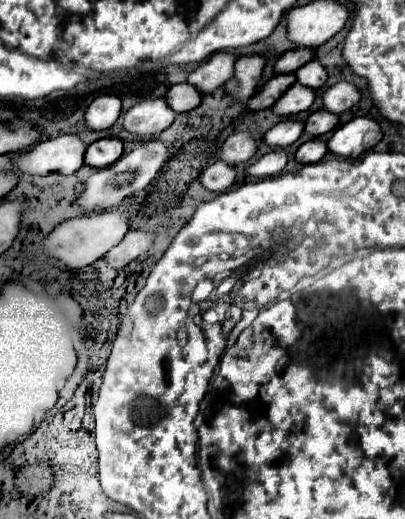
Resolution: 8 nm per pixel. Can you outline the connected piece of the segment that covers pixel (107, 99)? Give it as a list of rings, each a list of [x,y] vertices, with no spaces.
[[[99,95],[87,107],[83,121],[91,131],[105,131],[117,121],[119,115],[121,115],[121,99],[117,99],[117,95]]]

